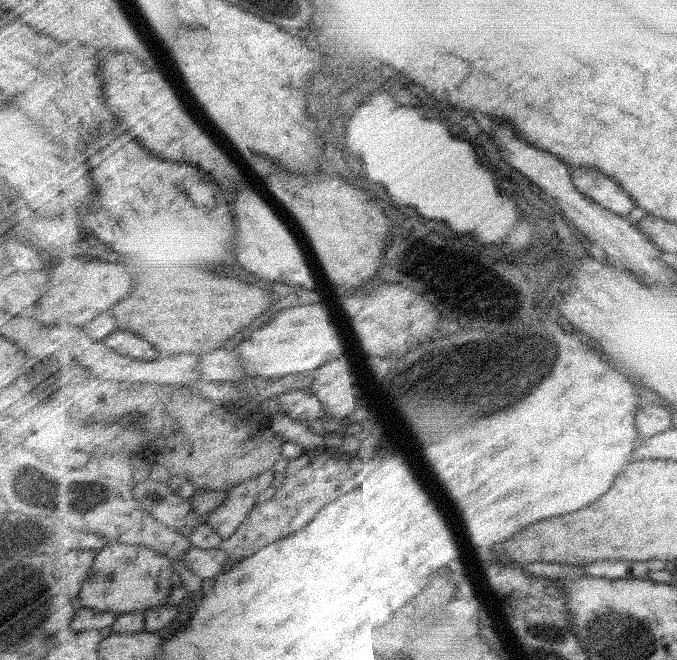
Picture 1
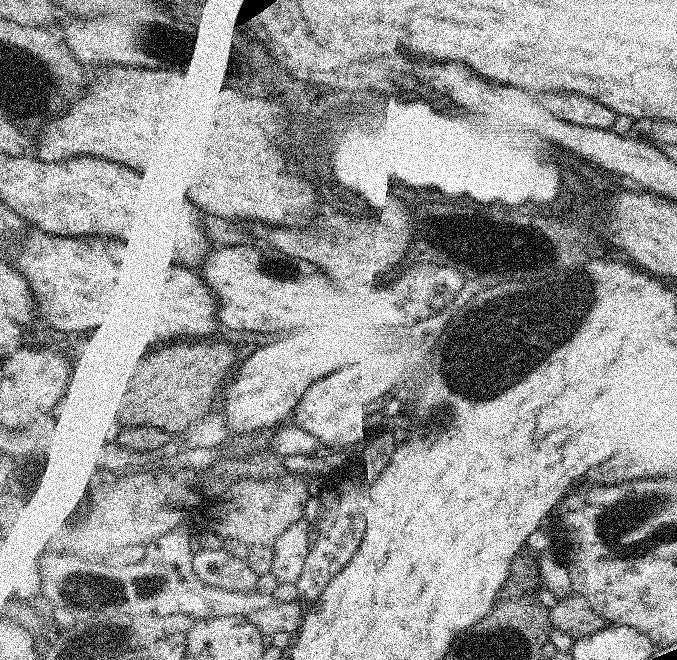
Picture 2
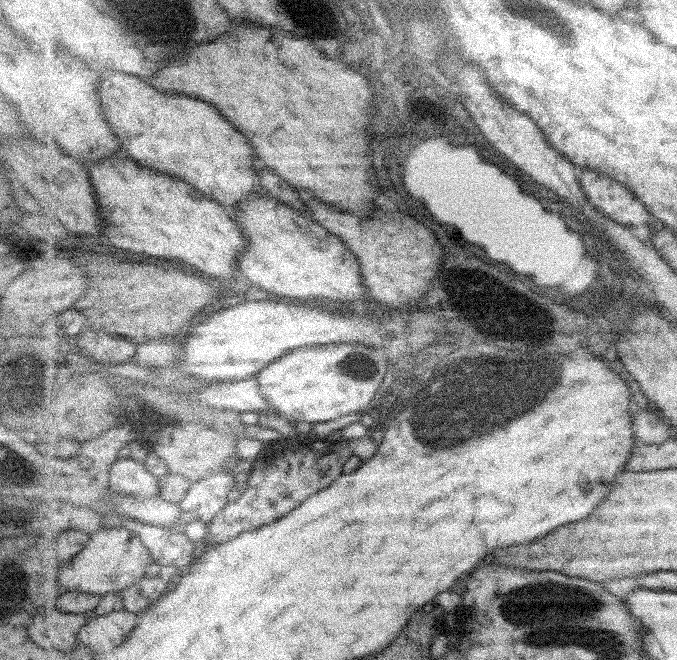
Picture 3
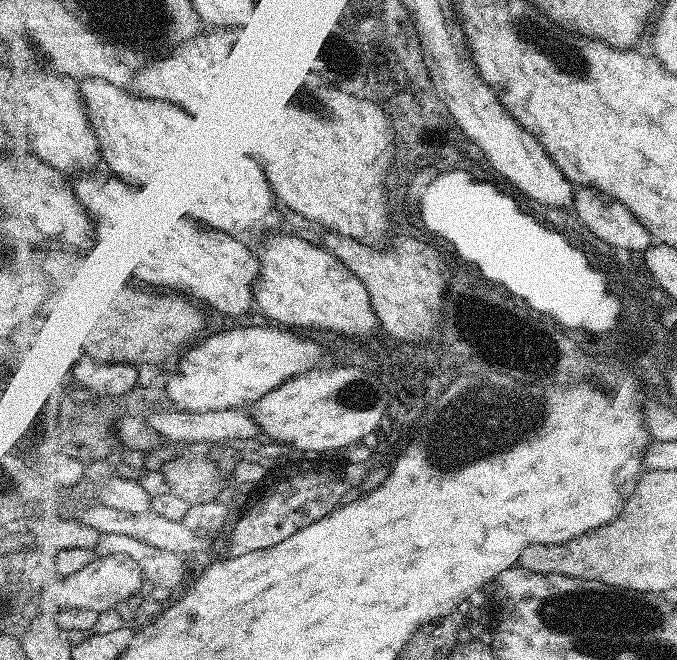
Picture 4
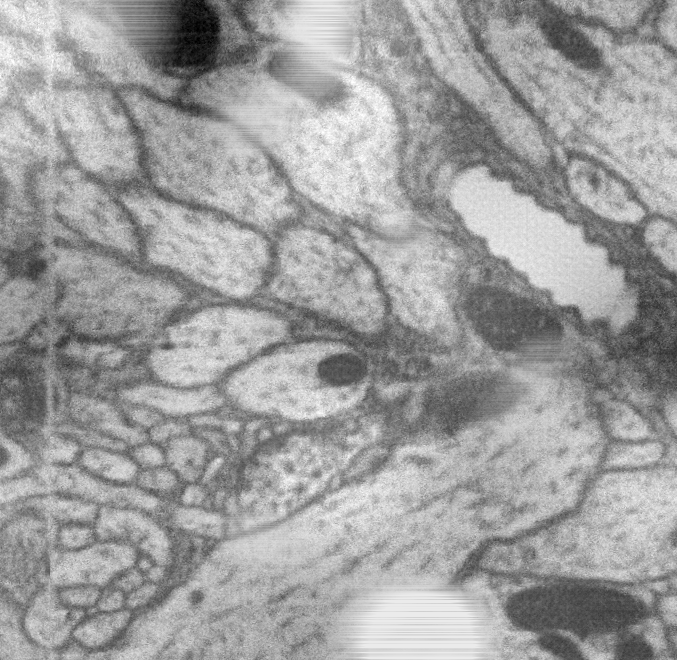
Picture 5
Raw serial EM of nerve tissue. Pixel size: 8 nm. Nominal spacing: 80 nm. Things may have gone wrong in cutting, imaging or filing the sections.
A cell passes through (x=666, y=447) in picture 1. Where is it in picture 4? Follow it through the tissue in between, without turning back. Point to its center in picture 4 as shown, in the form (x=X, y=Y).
(x=662, y=456)

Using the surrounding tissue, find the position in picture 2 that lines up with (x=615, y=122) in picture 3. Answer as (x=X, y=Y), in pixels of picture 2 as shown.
(x=547, y=34)

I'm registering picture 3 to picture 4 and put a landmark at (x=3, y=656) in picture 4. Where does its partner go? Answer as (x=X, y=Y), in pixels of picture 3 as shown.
(x=5, y=636)

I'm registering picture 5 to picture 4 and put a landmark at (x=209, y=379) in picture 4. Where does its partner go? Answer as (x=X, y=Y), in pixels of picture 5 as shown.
(x=201, y=352)

